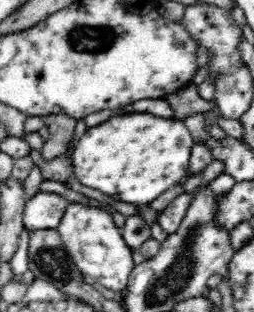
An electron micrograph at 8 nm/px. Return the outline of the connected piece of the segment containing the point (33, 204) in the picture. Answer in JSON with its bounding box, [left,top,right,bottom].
[23,192,70,232]

